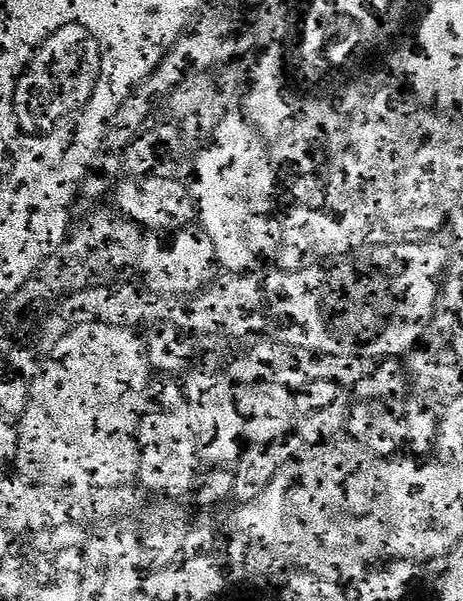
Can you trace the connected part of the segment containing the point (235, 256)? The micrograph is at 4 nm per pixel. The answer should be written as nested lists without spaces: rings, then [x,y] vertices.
[[[228,113],[217,125],[209,142],[198,152],[195,163],[193,194],[197,208],[197,219],[201,229],[209,233],[213,241],[216,264],[227,273],[251,273],[264,266],[267,258],[279,249],[280,220],[275,219],[275,191],[277,180],[271,164],[268,144],[242,114]]]

